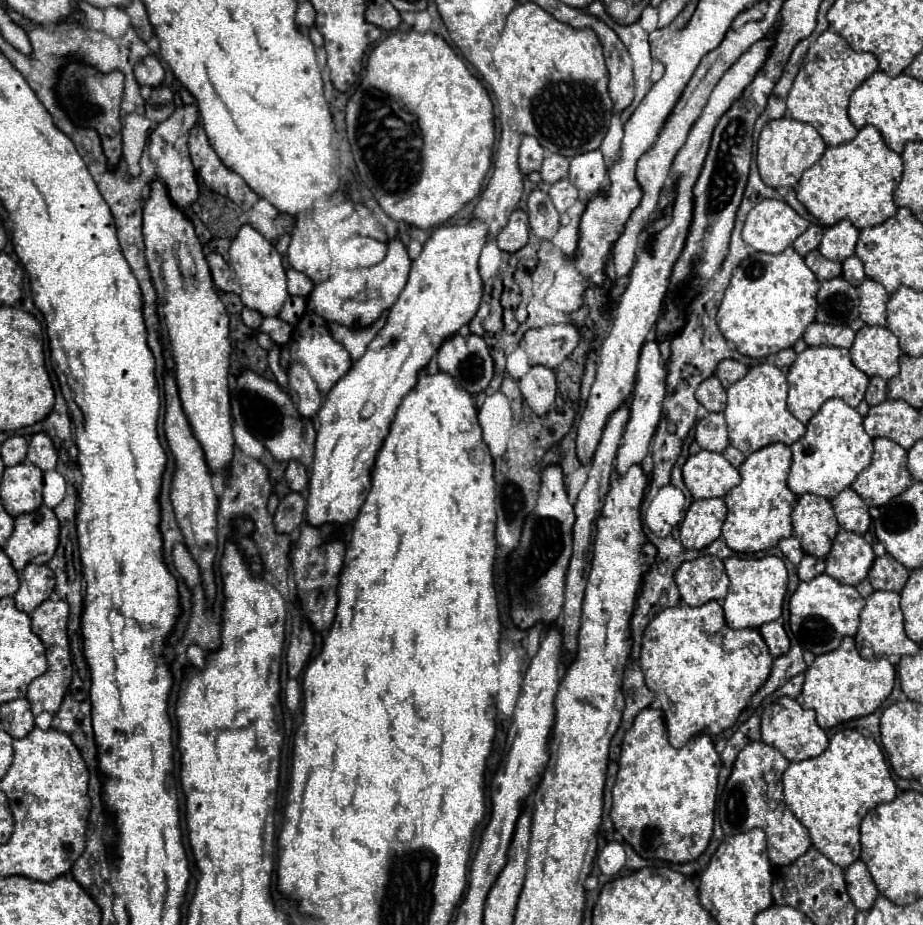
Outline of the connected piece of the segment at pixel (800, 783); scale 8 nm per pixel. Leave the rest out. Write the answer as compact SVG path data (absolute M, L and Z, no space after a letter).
M856 729L834 733L822 755L790 763L782 781L784 801L796 819L810 831L812 845L842 869L860 857L860 823L866 813L880 803L893 801L898 795L882 749L872 737Z

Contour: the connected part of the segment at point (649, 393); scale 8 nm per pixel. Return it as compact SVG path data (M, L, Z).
M646 341L640 353L640 361L638 361L638 375L636 375L636 385L634 385L634 397L630 403L630 421L626 425L624 431L624 445L618 451L616 457L616 473L624 475L628 471L628 467L642 463L642 459L648 453L648 445L650 439L658 427L660 415L662 415L662 401L666 395L666 363L660 361L660 343L654 341Z

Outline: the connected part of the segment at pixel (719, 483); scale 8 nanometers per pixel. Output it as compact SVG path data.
M700 451L692 455L684 469L684 483L694 499L724 497L740 483L740 473L720 453Z

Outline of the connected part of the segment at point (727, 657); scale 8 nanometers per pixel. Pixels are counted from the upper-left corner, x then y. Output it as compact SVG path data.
M708 601L700 607L676 605L660 611L644 631L640 665L646 685L656 693L666 717L670 745L680 749L694 735L716 735L734 725L750 697L764 685L772 671L772 655L756 629L730 629L724 621L724 611L718 601Z

